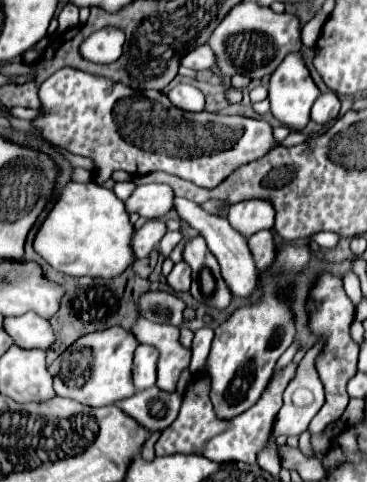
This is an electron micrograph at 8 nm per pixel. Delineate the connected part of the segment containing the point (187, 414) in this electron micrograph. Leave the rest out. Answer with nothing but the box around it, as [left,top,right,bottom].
[154,363,294,463]

